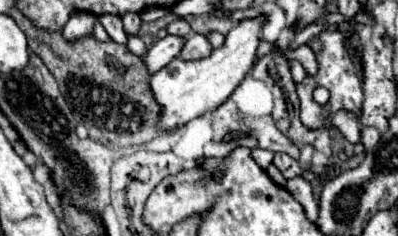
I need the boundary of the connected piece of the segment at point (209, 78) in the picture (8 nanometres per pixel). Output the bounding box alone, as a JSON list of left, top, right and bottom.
[150,16,266,132]

